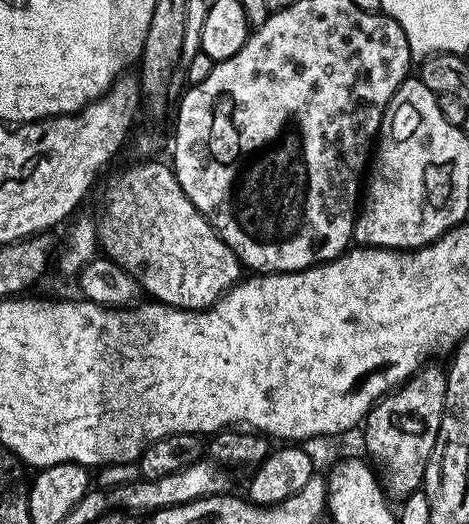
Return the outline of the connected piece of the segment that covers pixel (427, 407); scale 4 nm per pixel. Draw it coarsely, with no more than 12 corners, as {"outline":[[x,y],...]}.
{"outline":[[425,364],[362,422],[392,499],[423,486],[448,375]]}

